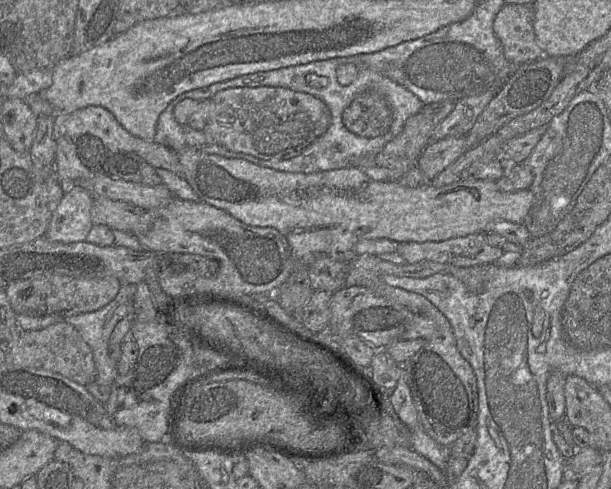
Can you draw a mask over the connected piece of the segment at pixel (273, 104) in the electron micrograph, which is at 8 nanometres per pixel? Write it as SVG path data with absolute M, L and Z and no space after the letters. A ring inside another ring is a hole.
M277 86L229 88L211 98L213 110L203 129L206 138L234 152L264 160L299 155L322 136L331 124L331 113L318 97Z

